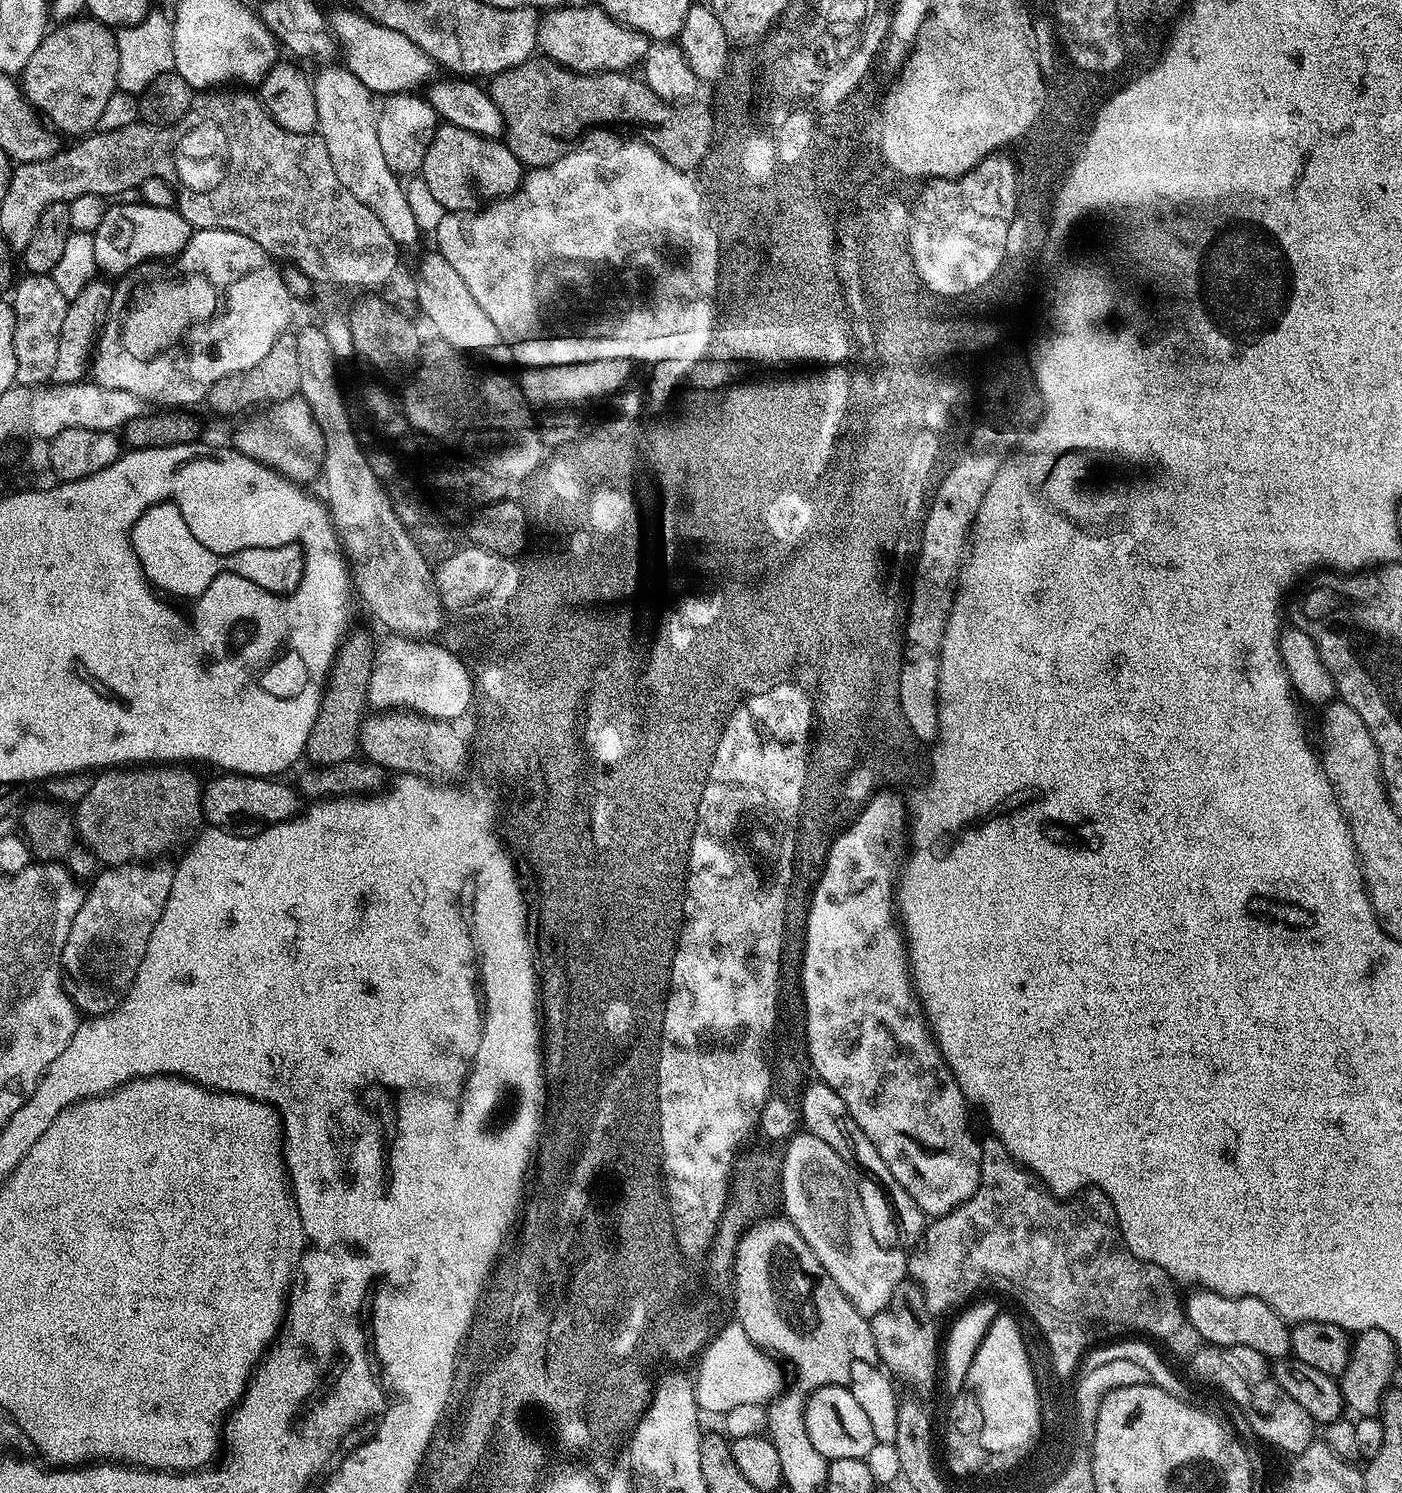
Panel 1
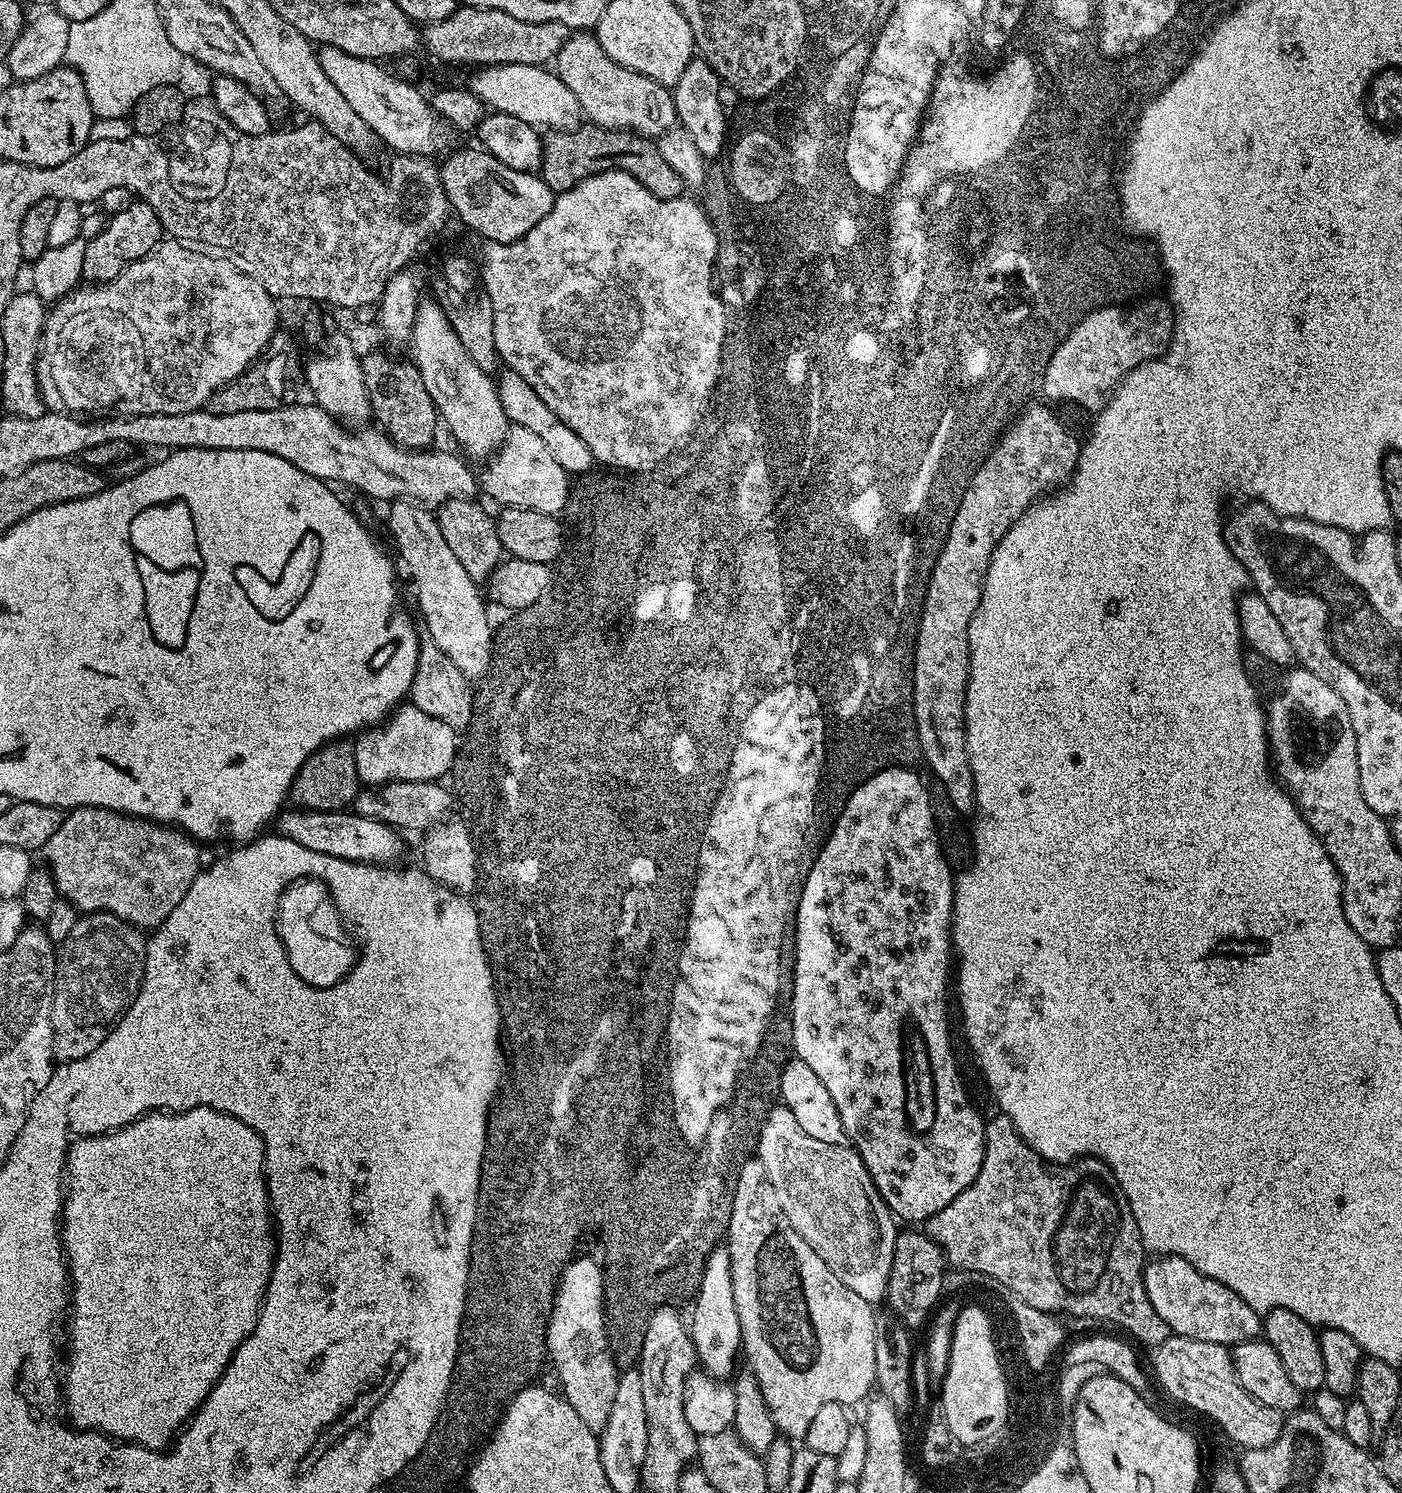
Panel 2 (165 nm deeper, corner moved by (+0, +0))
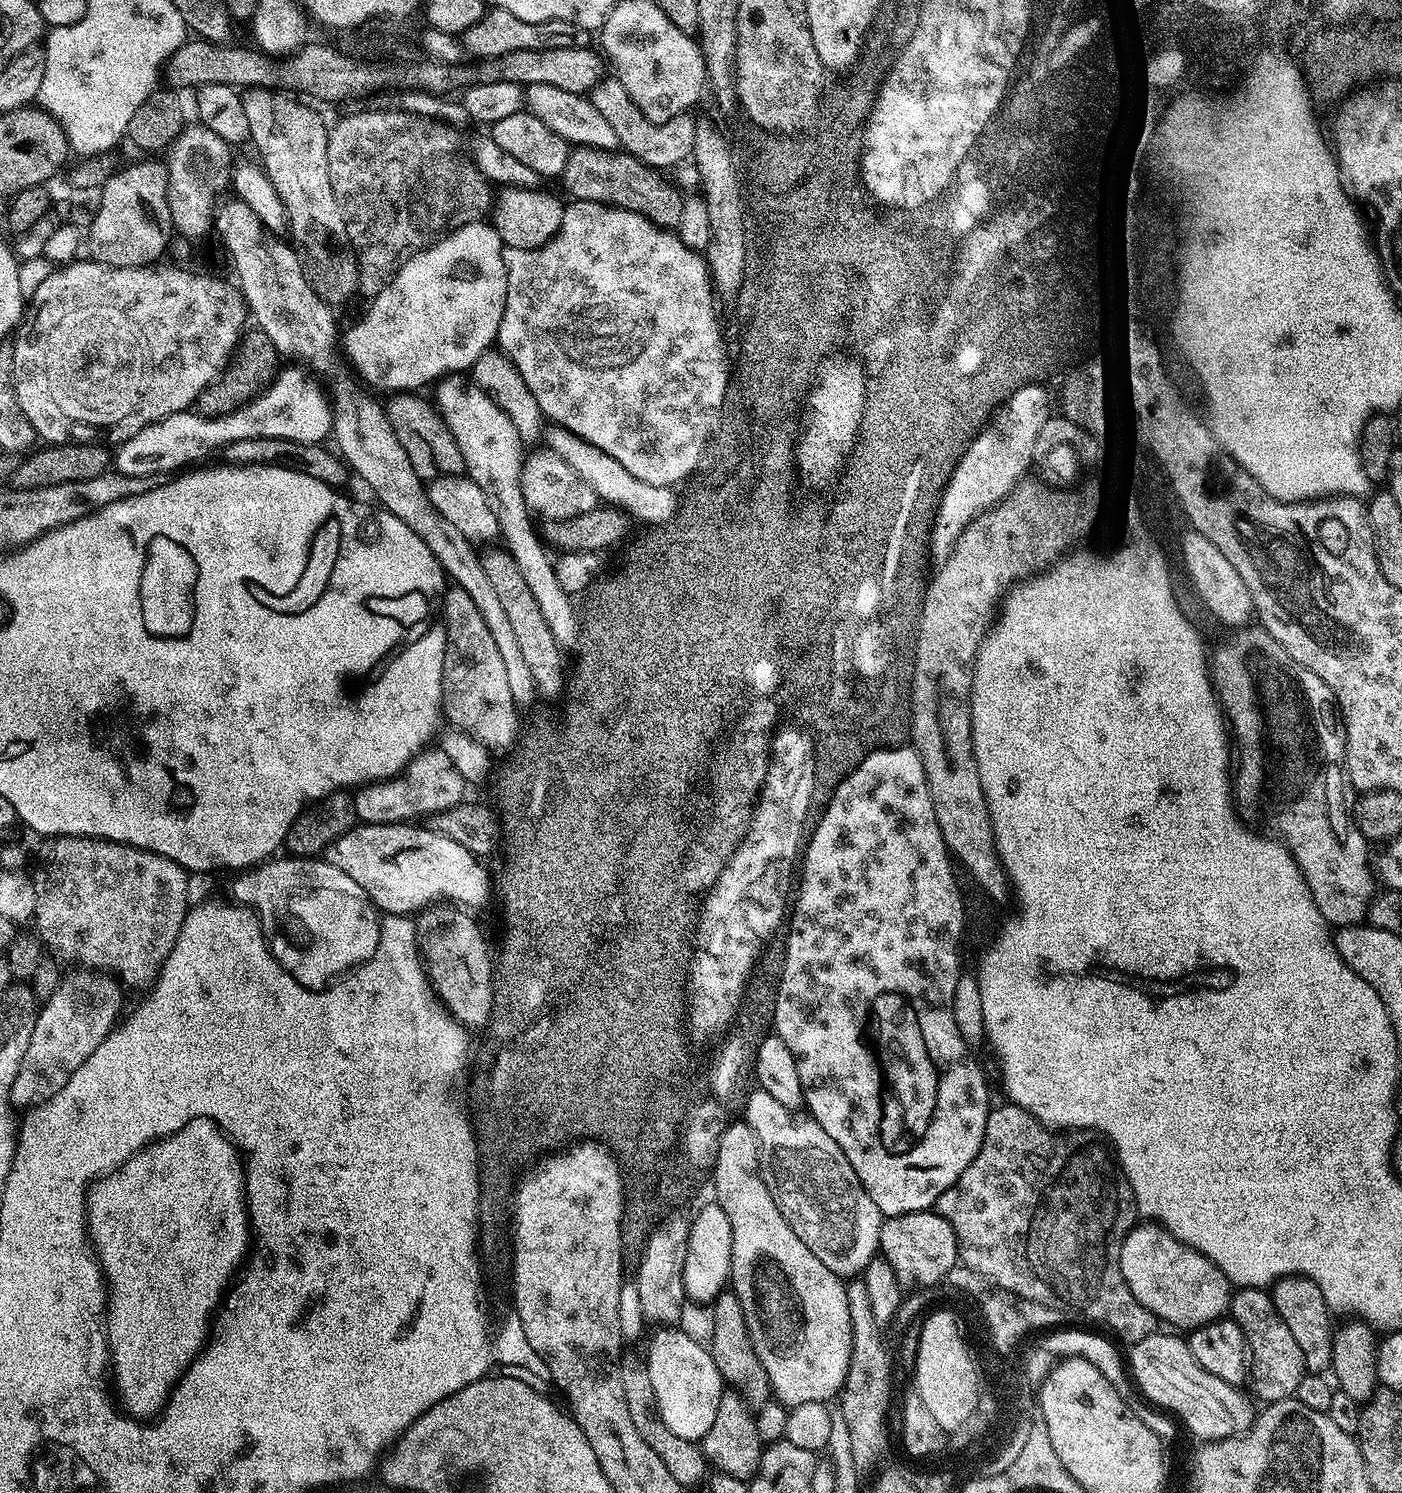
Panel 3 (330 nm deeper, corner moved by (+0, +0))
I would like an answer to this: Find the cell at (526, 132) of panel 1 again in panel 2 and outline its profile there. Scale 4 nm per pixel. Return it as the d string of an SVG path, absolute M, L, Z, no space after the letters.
M591 122L577 128L556 130L549 136L552 137L543 141L544 161L540 164L538 175L557 194L578 186L578 182L590 178L596 172L608 172L611 168L638 178L638 182L642 182L650 194L663 200L677 199L685 191L683 181L647 136L640 136L637 132L618 132L615 128L600 128Z

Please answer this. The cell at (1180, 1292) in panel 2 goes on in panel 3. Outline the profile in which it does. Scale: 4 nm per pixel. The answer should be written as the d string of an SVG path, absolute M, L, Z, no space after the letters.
M1140 1222L1133 1226L1122 1242L1120 1265L1130 1294L1154 1313L1157 1321L1164 1323L1165 1320L1173 1324L1168 1325L1173 1329L1201 1328L1211 1320L1221 1319L1229 1311L1234 1288L1222 1270L1156 1222Z

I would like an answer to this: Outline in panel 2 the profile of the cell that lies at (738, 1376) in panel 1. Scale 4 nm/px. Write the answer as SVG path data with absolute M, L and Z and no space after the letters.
M717 1246L708 1255L708 1261L704 1264L704 1273L700 1275L700 1287L695 1296L696 1309L692 1312L692 1320L690 1316L690 1331L696 1347L696 1359L699 1367L709 1376L731 1377L737 1371L736 1356L738 1360L742 1352L742 1345L738 1310L734 1306L730 1254L727 1247Z

